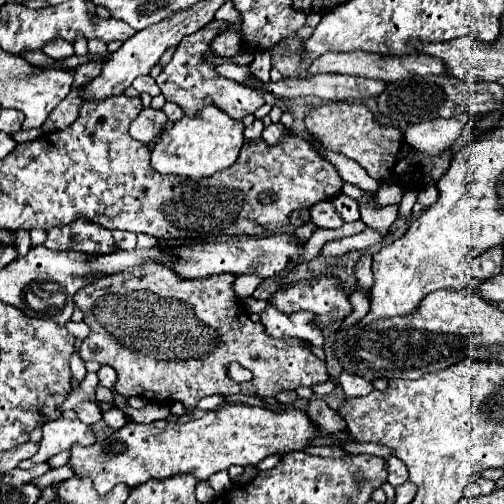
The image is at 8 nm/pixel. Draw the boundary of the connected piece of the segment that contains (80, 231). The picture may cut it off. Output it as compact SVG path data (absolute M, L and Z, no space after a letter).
M74 221L72 225L62 229L50 229L44 245L48 245L48 249L54 251L80 251L92 255L106 255L116 251L112 231L90 221Z

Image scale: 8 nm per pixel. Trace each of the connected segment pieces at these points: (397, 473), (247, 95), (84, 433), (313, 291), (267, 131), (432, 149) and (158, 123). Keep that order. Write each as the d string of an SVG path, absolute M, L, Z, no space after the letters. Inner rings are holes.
M388 457L386 461L388 461L388 483L392 487L398 487L404 481L408 481L408 469L406 469L406 465L400 459Z
M212 21L204 29L200 29L198 33L184 37L180 41L172 61L162 69L162 73L156 79L166 101L172 101L178 107L182 107L182 111L188 117L194 117L206 105L216 105L218 109L222 109L232 119L244 119L246 115L254 113L258 107L264 105L264 99L256 89L220 77L214 71L214 67L204 61L204 55L210 53L210 41L220 33L220 29L224 29L224 25L220 21Z
M56 419L44 425L44 437L40 441L38 453L32 457L34 463L44 463L60 451L70 449L72 445L92 445L96 441L96 431L90 425L74 419Z
M332 277L300 281L286 289L280 289L270 299L270 305L280 309L282 313L314 311L316 323L320 327L340 323L346 315L352 313L348 297L340 289L338 281Z
M272 123L272 125L264 127L264 131L262 131L262 139L264 139L268 145L276 145L284 135L288 135L288 131L286 131L280 123Z
M468 113L464 115L456 115L452 119L430 119L430 121L420 121L420 123L410 123L404 129L404 137L406 143L412 145L414 149L422 151L428 157L438 157L444 149L448 149L458 135L462 133L462 129L466 127L466 123L472 117Z
M152 107L150 109L142 109L140 115L130 123L130 135L136 141L150 143L166 121L168 121L168 117L162 111L156 111Z

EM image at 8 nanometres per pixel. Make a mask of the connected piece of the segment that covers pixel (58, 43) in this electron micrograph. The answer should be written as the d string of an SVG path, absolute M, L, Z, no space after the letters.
M54 39L54 41L50 41L50 43L46 43L42 47L42 51L48 57L52 57L52 59L66 59L66 57L72 57L74 55L74 47L66 39Z

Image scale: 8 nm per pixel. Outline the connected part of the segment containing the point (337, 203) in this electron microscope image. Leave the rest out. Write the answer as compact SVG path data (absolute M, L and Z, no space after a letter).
M338 193L338 197L332 199L332 205L336 209L336 213L346 221L346 223L352 223L352 221L358 221L360 219L360 211L358 211L358 203L344 195L344 193Z

